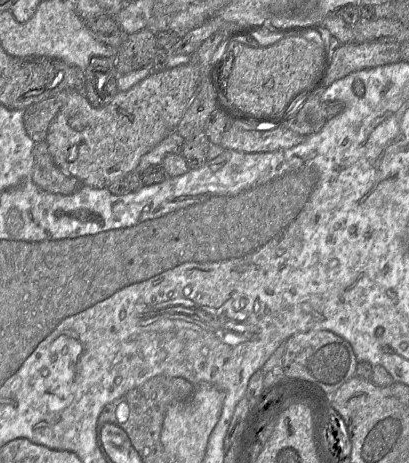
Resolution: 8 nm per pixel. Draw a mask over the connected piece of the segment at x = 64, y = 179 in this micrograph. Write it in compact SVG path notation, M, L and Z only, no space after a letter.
M37 142L34 145L32 180L40 189L53 194L73 195L84 187L80 180L66 174L55 164L46 142Z

